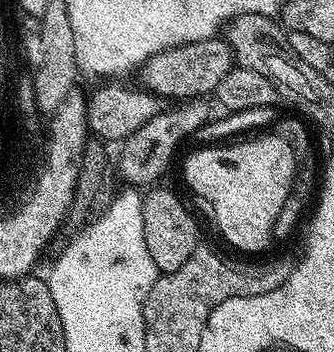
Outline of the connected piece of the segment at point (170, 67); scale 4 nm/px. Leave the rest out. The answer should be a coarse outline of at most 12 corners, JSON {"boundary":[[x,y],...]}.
{"boundary":[[225,39],[166,48],[145,87],[170,102],[217,93],[235,67]]}

